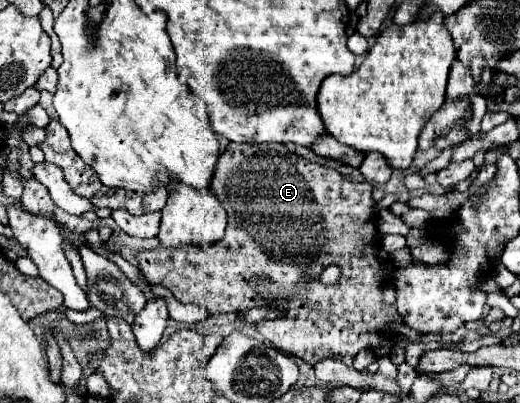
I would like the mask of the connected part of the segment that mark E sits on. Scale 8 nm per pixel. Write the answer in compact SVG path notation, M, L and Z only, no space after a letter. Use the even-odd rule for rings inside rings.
M229 143L225 153L219 157L217 163L217 171L215 171L215 179L211 183L211 189L215 193L215 197L221 201L223 209L227 211L227 231L223 241L219 241L217 245L205 247L205 249L193 249L193 247L185 247L185 249L161 249L161 245L153 251L143 251L139 253L139 263L141 263L141 275L147 279L149 285L161 285L165 289L169 289L173 293L173 297L179 303L195 303L199 307L203 307L209 315L221 315L221 313L237 313L237 311L247 311L253 307L273 307L277 311L283 311L281 317L273 319L273 321L259 321L257 329L263 333L263 337L267 337L267 341L277 347L279 351L299 357L305 363L309 363L311 367L315 363L319 363L321 359L337 359L345 365L353 365L355 355L361 349L373 349L379 347L385 339L391 341L393 333L391 333L391 325L403 325L403 319L397 313L397 305L391 303L387 305L383 301L383 281L389 283L391 277L383 271L383 261L379 259L379 251L381 251L381 237L379 237L379 229L377 229L377 213L373 211L373 185L371 183L353 183L347 181L339 171L331 169L331 167L323 167L317 163L311 163L295 153L291 153L287 147L283 145L237 145L237 143ZM327 265L337 265L341 269L339 281L331 287L325 287L323 283L319 283L319 275Z

